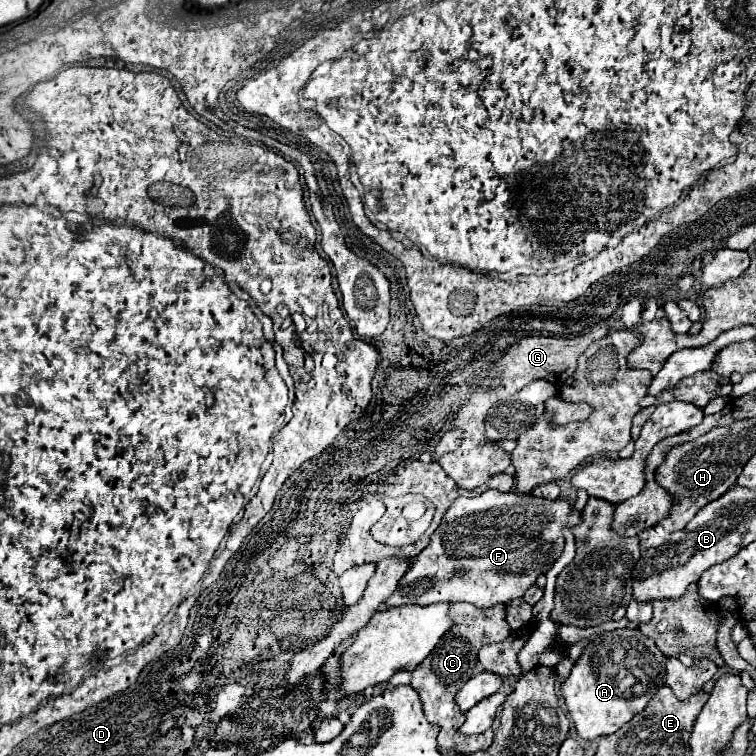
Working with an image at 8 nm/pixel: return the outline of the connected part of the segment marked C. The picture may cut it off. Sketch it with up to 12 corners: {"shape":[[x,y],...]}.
{"shape":[[451,605],[455,625],[411,671],[437,743],[463,755],[493,743],[493,730],[459,733],[455,693],[483,645],[511,633],[505,605]]}

